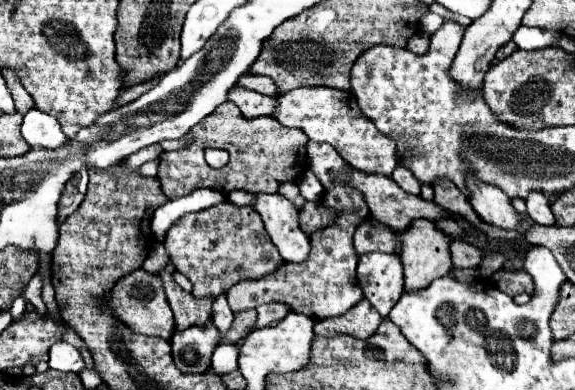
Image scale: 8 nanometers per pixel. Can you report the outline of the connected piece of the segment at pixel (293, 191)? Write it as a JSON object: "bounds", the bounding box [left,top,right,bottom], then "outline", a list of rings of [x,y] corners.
{"bounds":[279,184,305,208],"outline":[[[283,184],[279,188],[279,194],[283,194],[289,202],[293,202],[297,208],[301,208],[305,204],[305,198],[301,196],[301,192],[297,184]]]}

